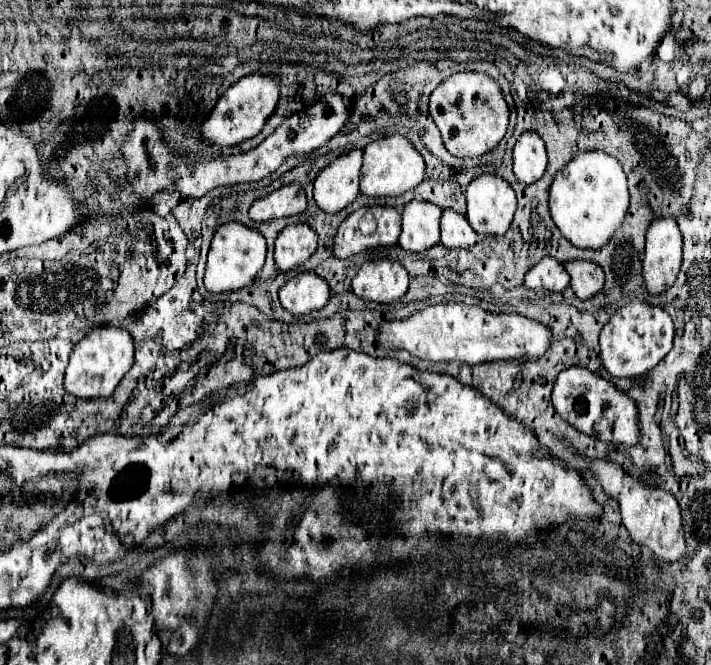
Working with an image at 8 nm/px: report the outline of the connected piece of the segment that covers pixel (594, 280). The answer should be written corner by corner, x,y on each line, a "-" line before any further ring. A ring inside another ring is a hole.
568,260
564,262
566,272
570,274
570,288
580,300
596,296
604,286
604,272
598,264
586,260

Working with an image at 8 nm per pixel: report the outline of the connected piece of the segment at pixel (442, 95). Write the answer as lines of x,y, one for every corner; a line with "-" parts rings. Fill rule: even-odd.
458,72
446,78
430,94
430,116
442,132
444,146
458,158
482,156
496,148
504,138
510,118
510,108
502,96
498,82
480,72

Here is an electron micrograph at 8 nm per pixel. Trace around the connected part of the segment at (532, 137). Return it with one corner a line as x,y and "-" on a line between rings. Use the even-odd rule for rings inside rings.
522,132
514,144
514,174
524,184
534,184
546,170
546,146
536,132

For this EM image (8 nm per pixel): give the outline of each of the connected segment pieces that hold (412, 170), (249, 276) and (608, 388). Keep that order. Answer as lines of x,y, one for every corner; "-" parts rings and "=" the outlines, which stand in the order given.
386,136
364,148
364,166
360,176
360,192
370,198
400,196
418,186
426,176
424,158
406,136
=
238,222
222,224
210,244
208,252
208,264
204,274
204,284
210,292
228,292
228,290
240,290
248,284
252,284
254,276
262,270
266,258
266,240
264,236
=
574,366
558,374
558,380
552,390
552,404
556,412
562,416
562,420
566,420
576,430
590,434
594,440
614,446
636,446
642,442
638,404
626,392
618,390
612,382
598,374
592,374
586,368

